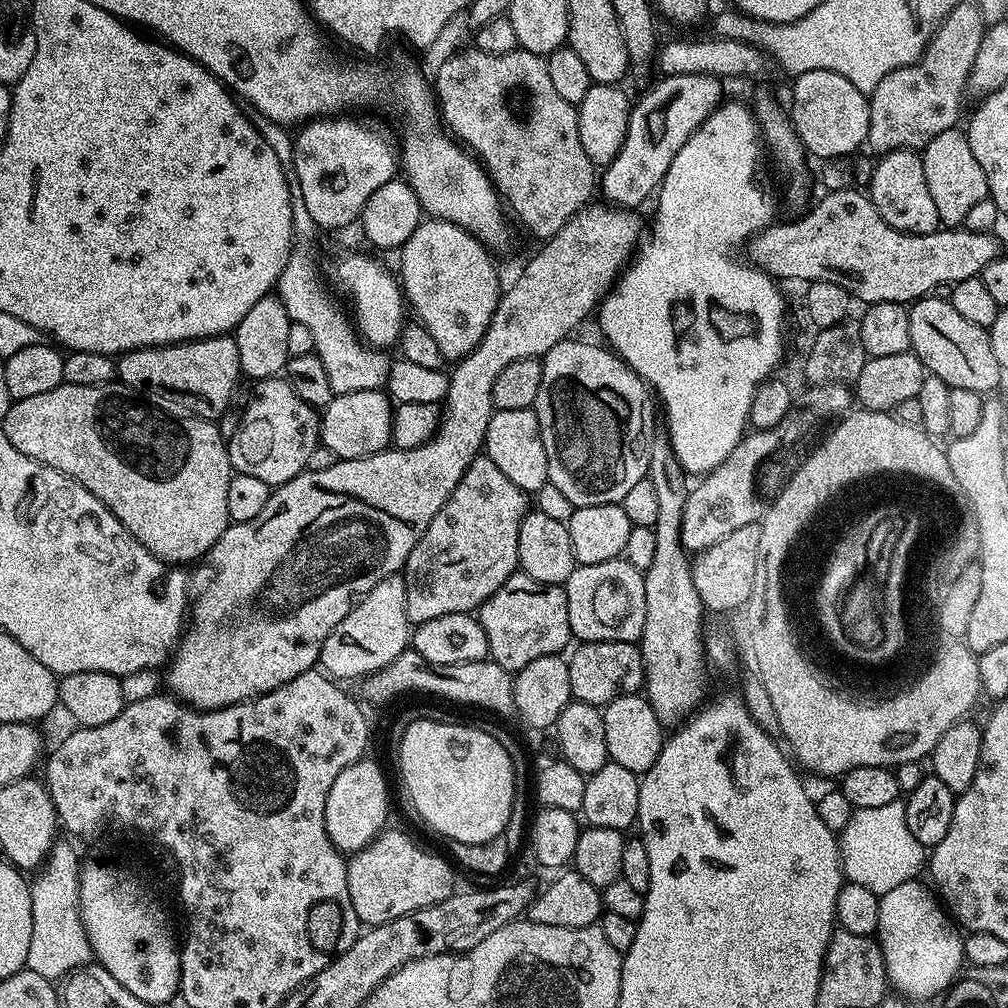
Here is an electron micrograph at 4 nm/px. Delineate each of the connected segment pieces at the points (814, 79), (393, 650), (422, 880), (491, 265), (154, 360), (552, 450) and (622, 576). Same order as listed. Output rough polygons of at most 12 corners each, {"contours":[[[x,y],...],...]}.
{"contours":[[[830,70],[793,80],[805,153],[859,153],[869,97]],[[403,575],[334,626],[319,663],[359,681],[409,651]],[[391,828],[351,853],[364,926],[442,902],[453,865]],[[435,218],[398,249],[415,319],[458,362],[500,301],[493,253]],[[236,337],[135,348],[116,380],[169,416],[219,421]],[[558,342],[534,411],[573,509],[648,475],[654,400],[603,343]],[[577,566],[562,586],[573,637],[636,644],[643,571]]]}

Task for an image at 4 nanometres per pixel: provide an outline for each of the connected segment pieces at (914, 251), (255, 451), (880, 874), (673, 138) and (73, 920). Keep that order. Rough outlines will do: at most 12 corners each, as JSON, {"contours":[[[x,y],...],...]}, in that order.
{"contours":[[[855,187],[746,245],[780,282],[907,305],[979,276],[992,232],[894,230]],[[284,378],[261,380],[228,461],[269,486],[306,469],[320,416]],[[903,801],[855,809],[839,833],[849,883],[884,895],[926,860]],[[678,74],[631,105],[598,188],[639,209],[725,99],[721,77]],[[57,839],[30,887],[27,971],[56,982],[93,959],[82,860]]]}

